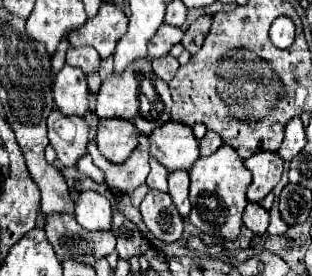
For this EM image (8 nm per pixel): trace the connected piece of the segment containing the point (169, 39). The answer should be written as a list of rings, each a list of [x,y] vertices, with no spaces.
[[[163,24],[149,42],[149,58],[161,58],[161,56],[169,54],[171,46],[177,44],[181,40],[181,36],[183,36],[181,28]]]

